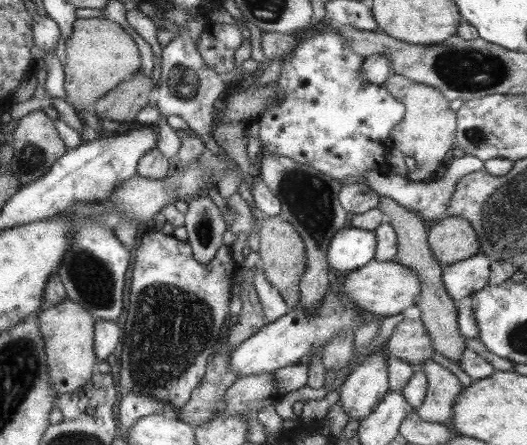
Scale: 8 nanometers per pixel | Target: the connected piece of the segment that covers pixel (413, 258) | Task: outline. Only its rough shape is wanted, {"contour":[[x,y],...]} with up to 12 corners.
{"contour":[[379,196],[398,263],[420,280],[415,306],[432,349],[459,366],[465,339],[411,209]]}

